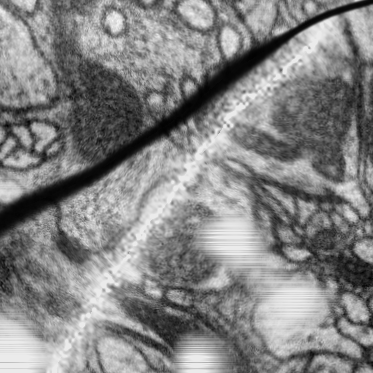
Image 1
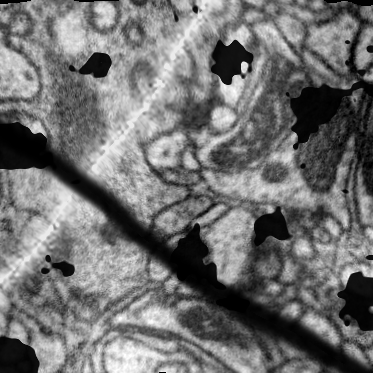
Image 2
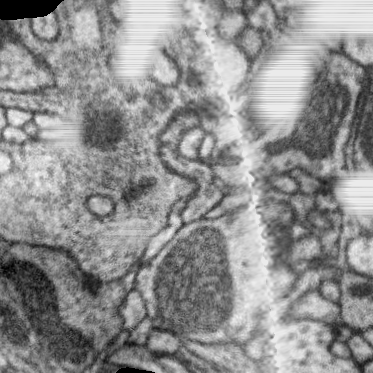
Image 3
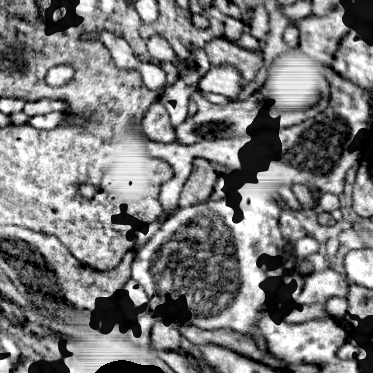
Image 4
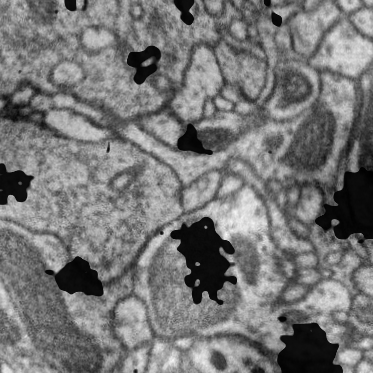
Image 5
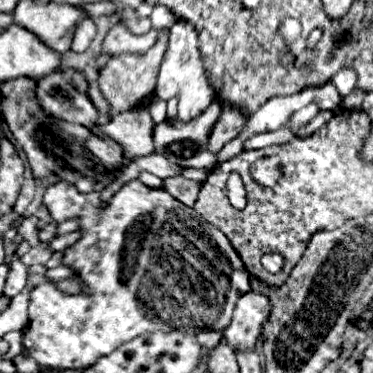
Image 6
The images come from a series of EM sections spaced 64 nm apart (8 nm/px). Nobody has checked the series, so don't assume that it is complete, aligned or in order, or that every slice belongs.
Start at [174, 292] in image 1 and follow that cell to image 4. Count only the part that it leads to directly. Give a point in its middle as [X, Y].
[165, 335]

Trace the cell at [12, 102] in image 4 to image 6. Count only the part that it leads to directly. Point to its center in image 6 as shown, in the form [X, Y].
[345, 80]

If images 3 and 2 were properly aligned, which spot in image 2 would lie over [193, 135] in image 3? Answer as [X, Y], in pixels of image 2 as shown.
[173, 136]

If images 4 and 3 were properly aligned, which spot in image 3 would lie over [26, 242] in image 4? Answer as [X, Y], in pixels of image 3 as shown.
[27, 262]

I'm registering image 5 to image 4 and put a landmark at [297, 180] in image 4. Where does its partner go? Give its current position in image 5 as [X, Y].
[293, 185]

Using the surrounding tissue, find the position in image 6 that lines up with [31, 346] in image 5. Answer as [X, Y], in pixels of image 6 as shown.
[333, 331]

